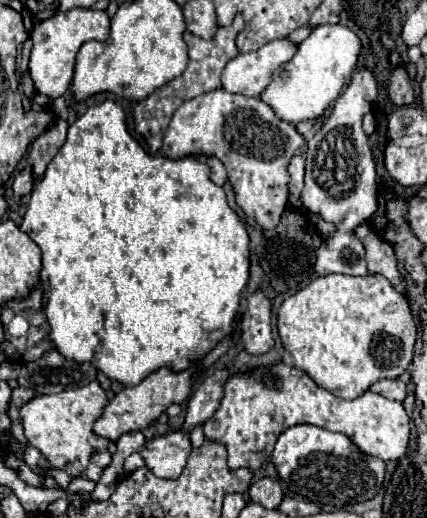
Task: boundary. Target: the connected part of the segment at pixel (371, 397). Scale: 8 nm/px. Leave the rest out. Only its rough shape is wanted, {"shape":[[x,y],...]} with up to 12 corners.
{"shape":[[284,362],[236,372],[204,424],[256,472],[296,424],[364,454],[406,454],[400,402],[344,400]]}

